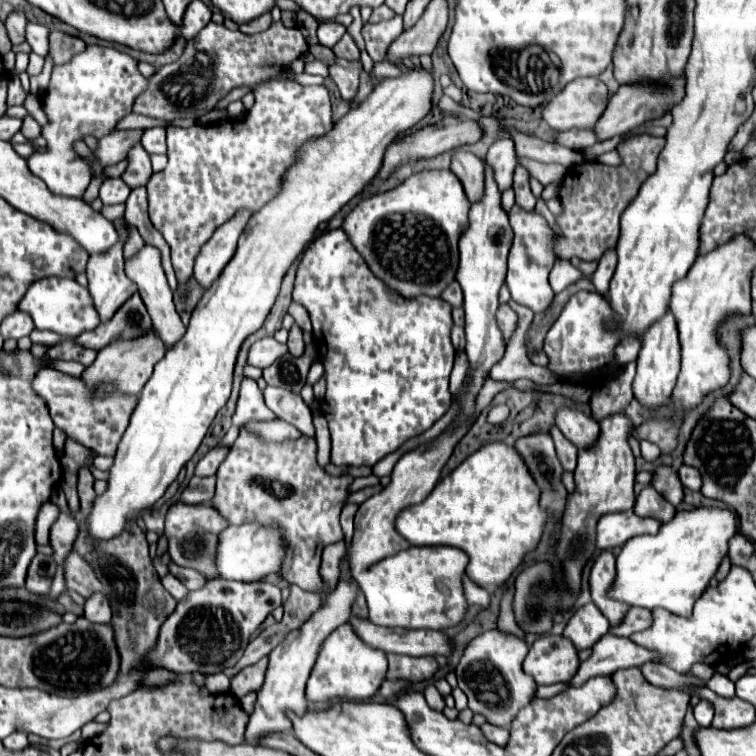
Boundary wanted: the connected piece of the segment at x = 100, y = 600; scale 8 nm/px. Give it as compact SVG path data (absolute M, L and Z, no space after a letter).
M96 594L96 596L90 596L86 600L84 618L88 618L94 624L108 624L110 616L112 616L112 610L110 610L110 604L108 604L108 600L104 596Z

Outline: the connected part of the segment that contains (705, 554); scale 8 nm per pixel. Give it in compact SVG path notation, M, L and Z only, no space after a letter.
M694 508L678 512L658 534L630 538L616 558L616 578L608 598L638 608L664 608L678 616L690 616L694 600L706 590L728 552L728 540L736 534L736 520L724 508Z

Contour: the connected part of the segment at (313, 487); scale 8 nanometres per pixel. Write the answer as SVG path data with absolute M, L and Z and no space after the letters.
M240 432L216 472L212 506L234 526L248 522L270 528L276 526L286 550L278 576L290 586L320 594L320 606L324 606L330 588L320 576L320 556L328 544L344 538L340 510L348 496L346 488L350 482L352 476L330 476L318 466L314 438L300 436L290 444L260 444L260 440L252 440L252 436Z

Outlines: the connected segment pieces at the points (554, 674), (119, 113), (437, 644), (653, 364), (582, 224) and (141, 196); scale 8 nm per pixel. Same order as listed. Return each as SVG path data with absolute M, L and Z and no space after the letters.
M542 636L524 658L524 672L528 672L536 684L568 682L578 668L578 654L572 644L562 636Z
M88 46L76 54L66 66L54 66L48 90L42 98L42 106L48 123L41 127L41 135L47 142L46 152L34 152L28 158L28 168L34 176L42 178L54 194L82 198L92 172L90 166L78 158L72 150L72 142L86 134L100 138L114 130L116 122L130 114L134 98L144 90L146 78L140 76L136 60L116 48Z
M350 616L348 624L354 632L372 648L394 654L408 656L448 656L452 646L450 640L438 630L404 630L404 628L384 628L372 624L368 618Z
M668 310L662 318L652 322L646 332L642 334L642 348L638 354L638 372L634 378L634 398L640 400L646 408L658 408L668 400L672 388L676 384L680 372L680 344L678 344L678 330L676 318Z
M636 134L626 142L618 144L618 154L622 158L620 166L606 166L600 162L582 162L566 170L560 186L562 214L556 218L554 234L554 254L556 258L580 258L580 260L600 260L600 256L614 248L618 242L618 220L630 200L638 194L640 184L656 172L658 156L666 140L652 134Z
M138 186L130 192L128 200L126 200L126 220L130 224L134 224L138 228L138 232L142 234L144 242L146 244L152 244L156 248L160 248L162 252L162 266L164 266L164 272L168 276L168 284L172 288L172 292L176 292L178 284L176 284L176 278L174 278L174 270L172 270L172 264L170 264L170 248L168 244L164 242L164 238L160 236L160 232L156 232L156 228L152 228L152 222L148 218L148 204L146 204L146 186Z

